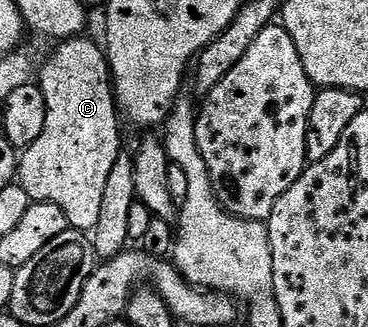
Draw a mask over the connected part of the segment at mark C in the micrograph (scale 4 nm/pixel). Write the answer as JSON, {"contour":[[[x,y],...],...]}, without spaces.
{"contour":[[[77,36],[61,41],[57,46],[60,47],[49,56],[48,63],[41,70],[39,67],[38,70],[38,85],[42,96],[46,96],[46,128],[42,128],[42,136],[38,136],[38,140],[34,140],[34,144],[30,144],[28,149],[19,155],[18,184],[32,197],[33,202],[58,204],[58,208],[62,208],[62,212],[66,212],[66,220],[71,229],[91,232],[95,230],[98,224],[98,216],[102,212],[102,196],[106,193],[106,180],[110,176],[110,171],[114,169],[114,164],[122,157],[122,150],[120,150],[120,122],[122,123],[122,118],[116,105],[112,71],[108,68],[108,56],[102,49],[101,43],[99,46],[98,43],[91,42],[88,36]]]}

